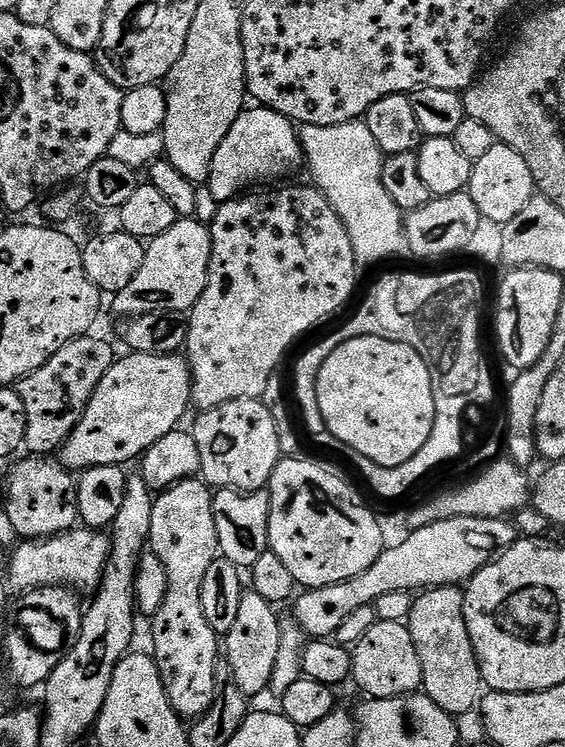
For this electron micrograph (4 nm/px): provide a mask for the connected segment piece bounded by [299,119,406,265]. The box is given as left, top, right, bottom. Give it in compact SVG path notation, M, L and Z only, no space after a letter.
M363 119L352 120L349 124L334 126L314 126L305 124L299 129L300 144L304 147L304 159L307 171L312 171L315 187L319 188L336 211L341 223L352 243L353 254L361 265L376 264L379 260L388 260L406 248L404 239L404 220L400 207L386 194L386 186L382 186L382 166L385 155L380 151L378 142L374 142L374 134L364 125Z

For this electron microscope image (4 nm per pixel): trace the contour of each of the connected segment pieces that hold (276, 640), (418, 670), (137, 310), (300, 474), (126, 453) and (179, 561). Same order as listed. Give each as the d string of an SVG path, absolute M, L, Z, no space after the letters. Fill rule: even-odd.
M245 590L238 602L238 615L234 626L223 637L222 648L228 651L228 668L232 671L231 683L239 692L255 698L259 692L267 693L271 674L276 670L275 662L280 648L281 617L276 617L277 609L262 594Z
M377 619L376 624L366 630L351 649L351 679L365 693L365 697L373 700L389 700L399 696L408 696L412 692L420 692L422 678L422 662L418 662L418 650L414 646L414 638L410 634L407 623L400 620Z
M180 218L166 234L156 236L145 247L144 261L134 274L130 286L126 286L115 297L116 308L120 312L132 312L128 314L147 314L149 312L175 312L187 313L202 298L202 290L206 290L208 281L208 267L210 266L210 254L212 253L212 233L209 225L201 224L196 218Z
M281 458L268 481L270 510L268 511L268 546L278 558L282 558L286 570L294 574L301 589L325 588L338 582L346 582L374 566L384 553L377 513L364 505L364 500L339 476L323 468L316 460L305 458Z
M134 352L124 354L117 359L111 370L98 382L78 426L68 435L68 441L59 449L58 456L65 468L83 470L139 461L158 438L166 438L166 434L177 431L181 427L180 419L187 414L192 404L192 372L188 369L188 361L183 355L151 356Z
M193 478L178 482L174 487L159 493L152 502L150 518L150 551L166 566L166 602L151 617L152 648L151 655L156 661L164 692L172 703L176 715L181 718L199 718L210 710L216 701L216 648L218 652L218 633L206 622L202 610L202 582L206 582L206 570L218 559L220 543L214 530L214 510L212 509L213 489L203 479Z

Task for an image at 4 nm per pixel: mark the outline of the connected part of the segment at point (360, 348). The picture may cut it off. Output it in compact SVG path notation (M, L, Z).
M355 336L337 346L318 373L317 400L329 437L332 435L338 443L345 444L349 453L357 452L388 468L410 462L426 446L436 417L434 390L426 362L410 345L398 345L377 336Z

